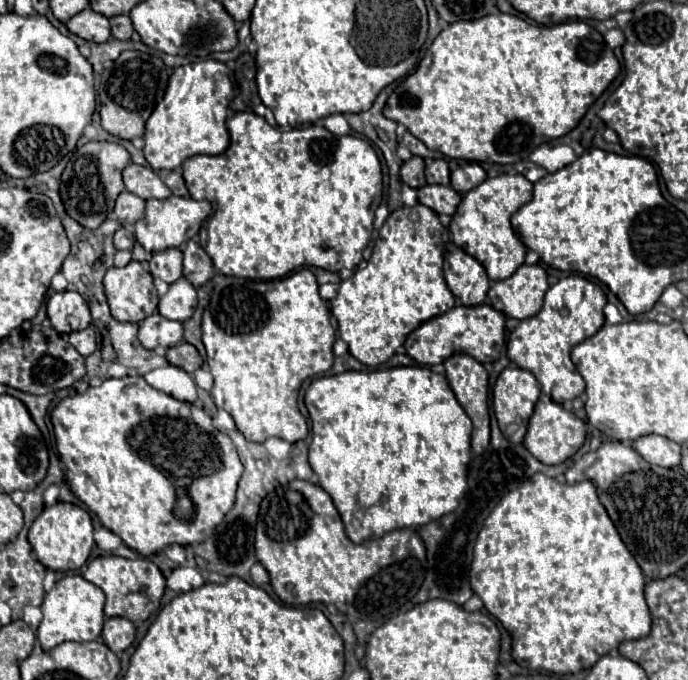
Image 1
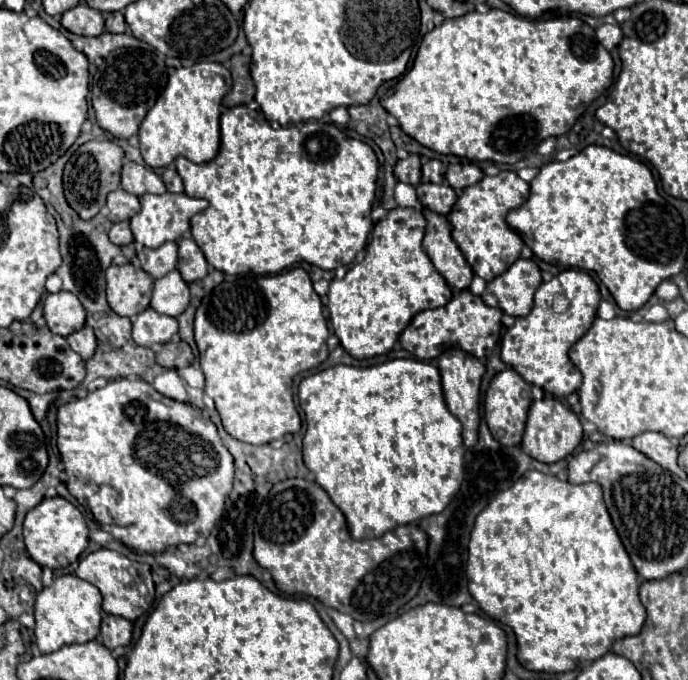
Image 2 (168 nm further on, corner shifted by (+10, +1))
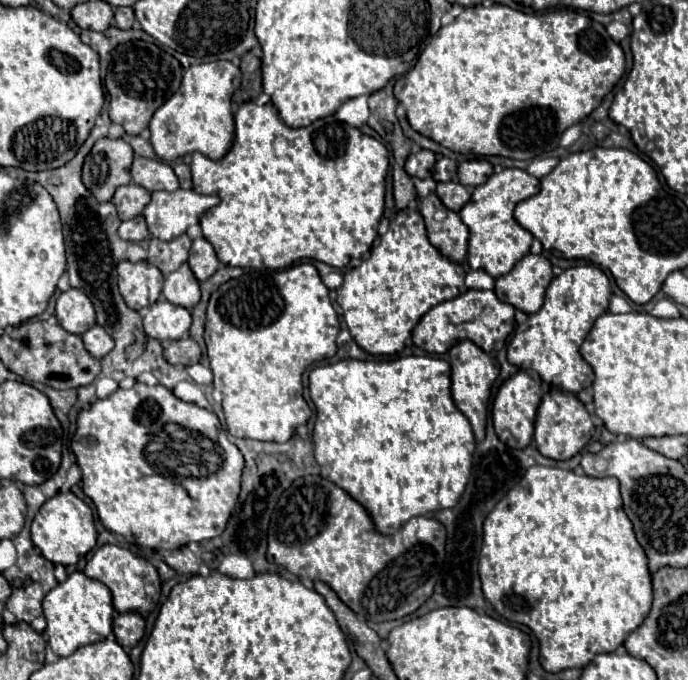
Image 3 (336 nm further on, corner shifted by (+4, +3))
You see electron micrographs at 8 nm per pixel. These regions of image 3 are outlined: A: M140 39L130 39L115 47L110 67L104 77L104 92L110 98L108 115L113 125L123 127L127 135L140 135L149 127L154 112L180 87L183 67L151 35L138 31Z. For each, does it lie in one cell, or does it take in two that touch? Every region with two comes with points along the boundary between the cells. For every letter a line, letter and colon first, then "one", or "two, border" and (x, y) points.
A: one

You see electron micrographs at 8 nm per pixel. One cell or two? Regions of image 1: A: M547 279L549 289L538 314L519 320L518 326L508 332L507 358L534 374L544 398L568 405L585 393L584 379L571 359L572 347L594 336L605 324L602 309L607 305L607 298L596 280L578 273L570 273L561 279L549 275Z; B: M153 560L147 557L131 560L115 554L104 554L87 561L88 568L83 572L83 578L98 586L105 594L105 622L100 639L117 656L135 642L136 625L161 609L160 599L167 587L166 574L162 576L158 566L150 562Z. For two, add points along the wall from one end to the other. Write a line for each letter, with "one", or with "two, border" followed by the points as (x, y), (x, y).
A: one
B: two, border (105, 617), (126, 617), (136, 624)

